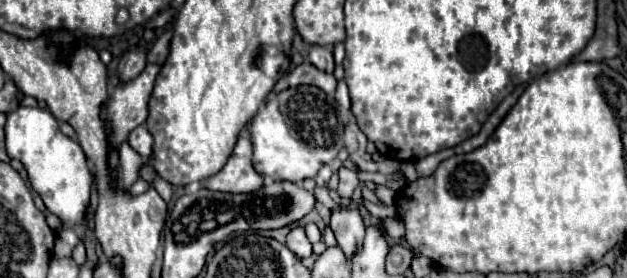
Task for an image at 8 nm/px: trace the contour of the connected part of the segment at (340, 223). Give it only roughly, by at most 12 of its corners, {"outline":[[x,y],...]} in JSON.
{"outline":[[332,209],[330,227],[352,257],[364,241],[358,209]]}

